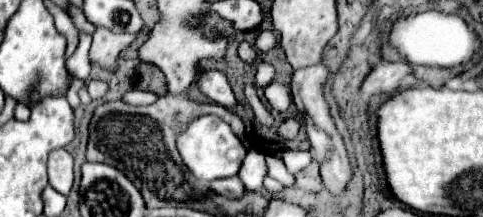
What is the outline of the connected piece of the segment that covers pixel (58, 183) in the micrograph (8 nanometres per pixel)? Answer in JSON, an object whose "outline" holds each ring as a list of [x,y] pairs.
{"outline":[[[63,148],[53,150],[53,154],[49,154],[49,162],[47,162],[49,184],[63,196],[67,196],[73,186],[73,164],[75,164],[73,156]]]}

